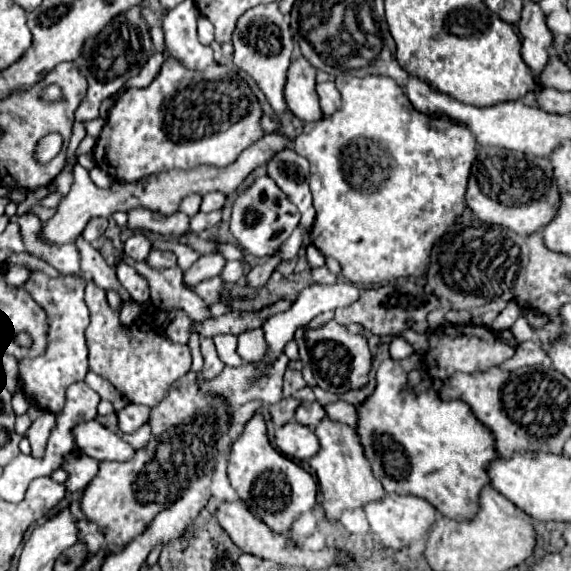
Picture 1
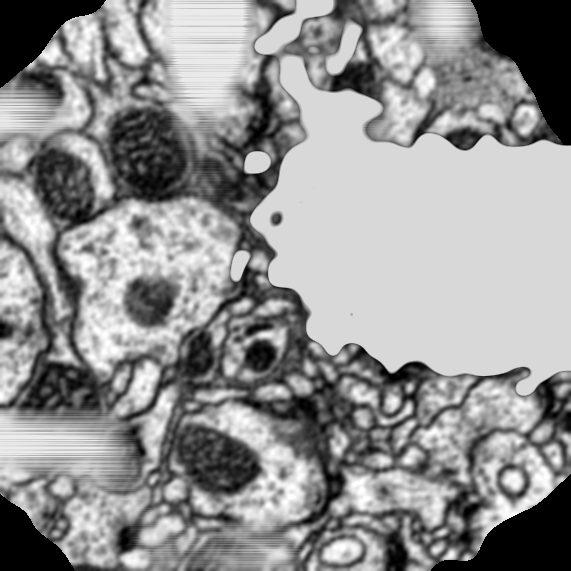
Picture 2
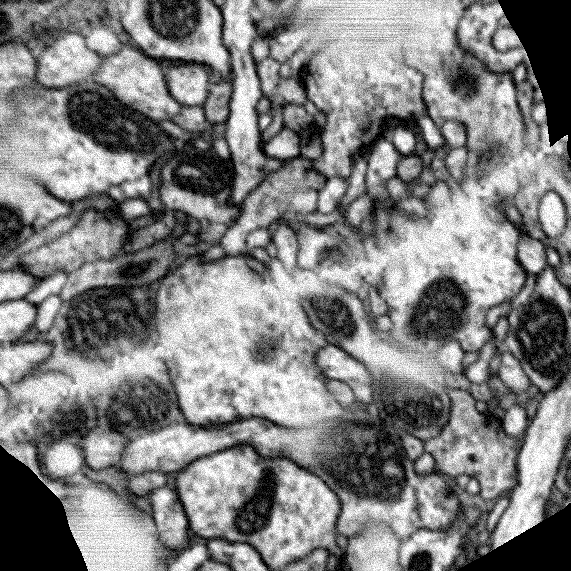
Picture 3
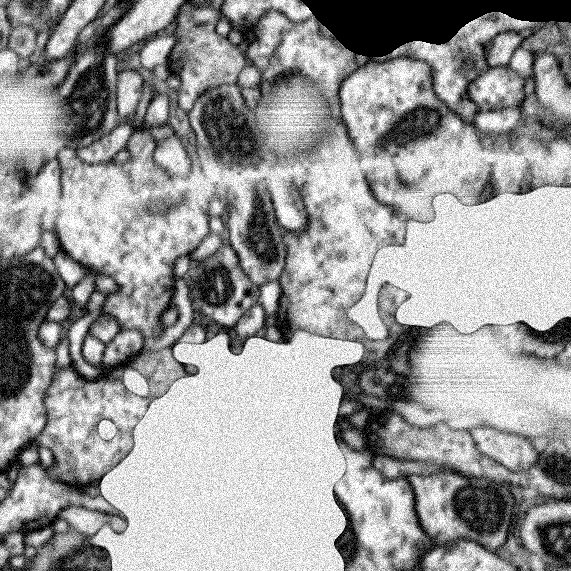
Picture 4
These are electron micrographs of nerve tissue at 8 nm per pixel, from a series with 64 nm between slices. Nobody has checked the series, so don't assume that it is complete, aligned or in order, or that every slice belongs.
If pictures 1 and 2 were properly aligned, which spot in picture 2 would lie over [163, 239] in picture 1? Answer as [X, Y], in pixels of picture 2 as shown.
[338, 405]

